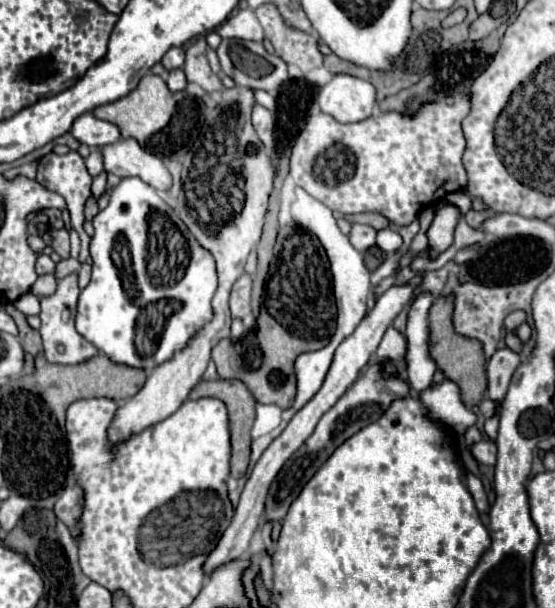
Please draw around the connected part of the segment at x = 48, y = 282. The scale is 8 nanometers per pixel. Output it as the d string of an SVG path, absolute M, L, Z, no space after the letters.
M52 274L40 276L40 278L34 282L34 286L30 288L30 292L36 294L36 296L40 296L40 298L54 294L54 292L56 292L56 278L54 278Z

